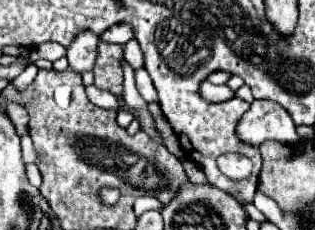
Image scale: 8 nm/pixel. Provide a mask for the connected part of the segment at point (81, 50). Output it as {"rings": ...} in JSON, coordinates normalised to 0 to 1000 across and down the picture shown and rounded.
{"rings":[[[257,135],[232,187],[213,204],[213,257],[219,257],[219,283],[263,317],[263,309],[283,309],[302,274],[302,239],[308,239],[308,187],[314,187],[314,152],[289,143],[289,135]]]}

